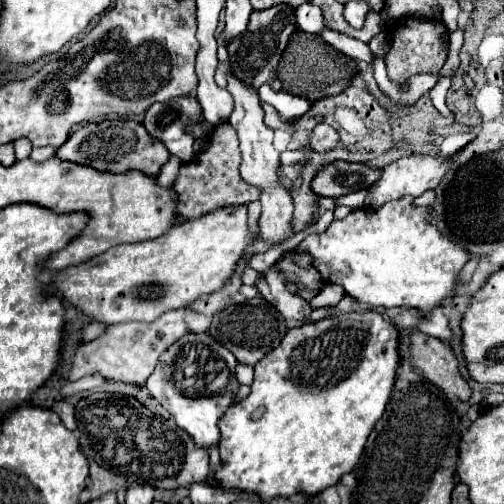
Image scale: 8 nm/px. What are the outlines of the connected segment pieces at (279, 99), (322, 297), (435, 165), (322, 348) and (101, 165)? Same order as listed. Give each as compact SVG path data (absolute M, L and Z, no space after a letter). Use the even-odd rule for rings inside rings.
M262 86L260 88L260 100L272 104L278 110L282 122L288 122L292 118L300 118L312 106L312 102L304 102L304 98L296 98L292 94L284 94L282 90L274 92L270 86Z
M330 284L330 286L326 286L326 290L322 290L316 298L310 300L310 306L312 306L312 310L328 308L328 306L336 306L342 298L344 298L344 290L342 290L342 286Z
M436 154L436 156L406 156L400 158L388 166L382 168L382 174L378 178L378 182L374 182L368 188L368 196L366 196L366 206L372 210L378 210L380 206L384 206L390 200L400 200L404 196L420 196L426 190L432 190L446 174L446 170L450 168L450 164L454 162L452 156L444 156L444 154Z
M350 312L350 314L342 314L338 318L324 318L324 320L318 320L318 322L304 324L300 328L288 330L286 336L282 338L282 342L266 358L262 358L254 366L254 384L250 386L250 394L244 400L240 400L238 404L228 406L224 416L218 420L218 428L220 428L218 450L220 450L222 466L216 472L210 474L212 476L212 486L218 486L222 490L254 492L254 494L258 494L260 500L274 500L274 498L280 498L280 496L282 498L292 498L294 494L314 496L314 494L326 490L328 486L334 486L344 474L352 472L352 468L360 460L360 454L364 450L366 438L372 432L374 424L382 418L384 408L388 404L388 398L392 394L392 386L394 386L394 380L396 380L398 364L400 364L398 332L378 312Z
M102 118L96 122L88 122L86 126L72 132L54 156L64 162L76 162L100 172L124 174L130 170L140 170L148 176L158 176L160 168L170 158L166 146L156 142L140 122L134 122L130 118Z

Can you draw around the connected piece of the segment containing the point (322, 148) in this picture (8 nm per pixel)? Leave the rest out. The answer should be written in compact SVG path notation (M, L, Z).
M318 124L310 134L310 142L312 142L312 148L316 152L326 152L326 150L332 150L340 144L338 132L328 124Z

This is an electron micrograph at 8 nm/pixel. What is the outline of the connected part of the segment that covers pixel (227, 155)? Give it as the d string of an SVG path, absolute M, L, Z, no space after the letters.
M230 122L218 124L210 134L208 134L208 144L200 154L192 160L180 166L180 174L176 182L172 184L172 190L178 196L178 206L176 212L182 218L196 218L202 216L210 210L224 208L224 206L240 206L240 204L250 204L258 200L260 190L254 186L246 184L240 178L238 166L240 166L239 139L236 130L232 130Z

